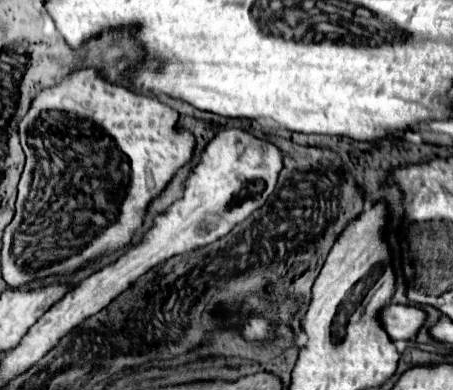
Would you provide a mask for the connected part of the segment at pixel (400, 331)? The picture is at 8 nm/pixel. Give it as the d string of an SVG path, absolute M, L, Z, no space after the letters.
M390 304L382 312L382 322L392 340L416 340L416 334L426 322L426 312L418 306Z

